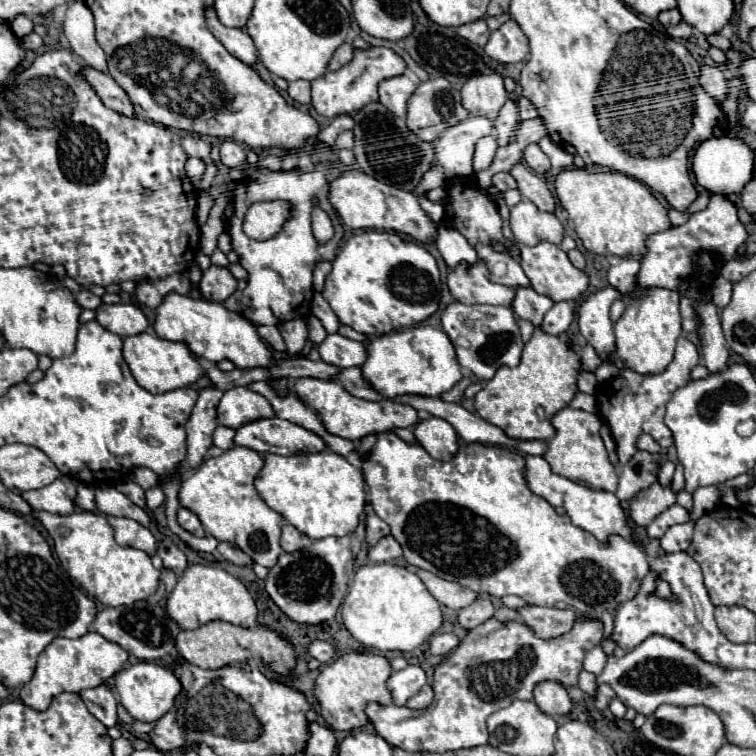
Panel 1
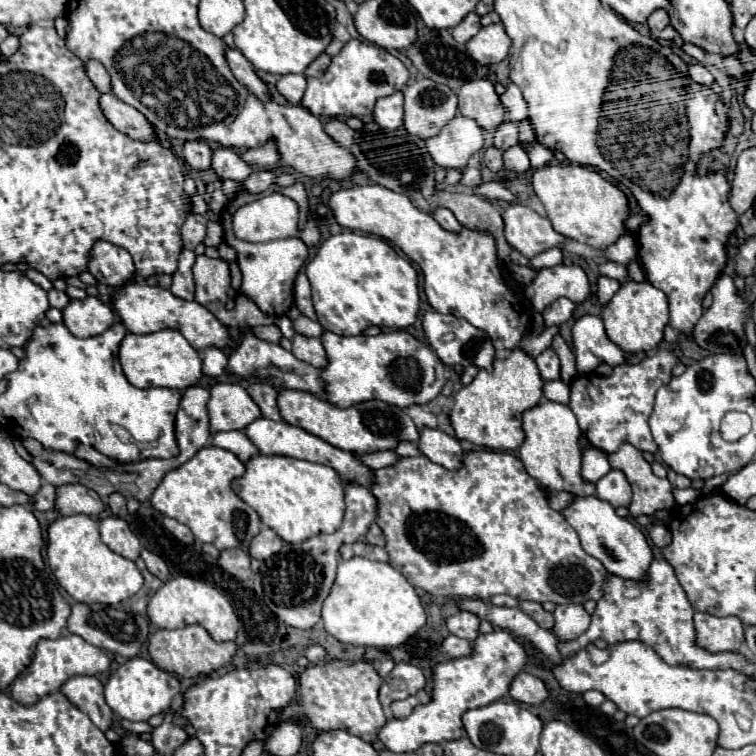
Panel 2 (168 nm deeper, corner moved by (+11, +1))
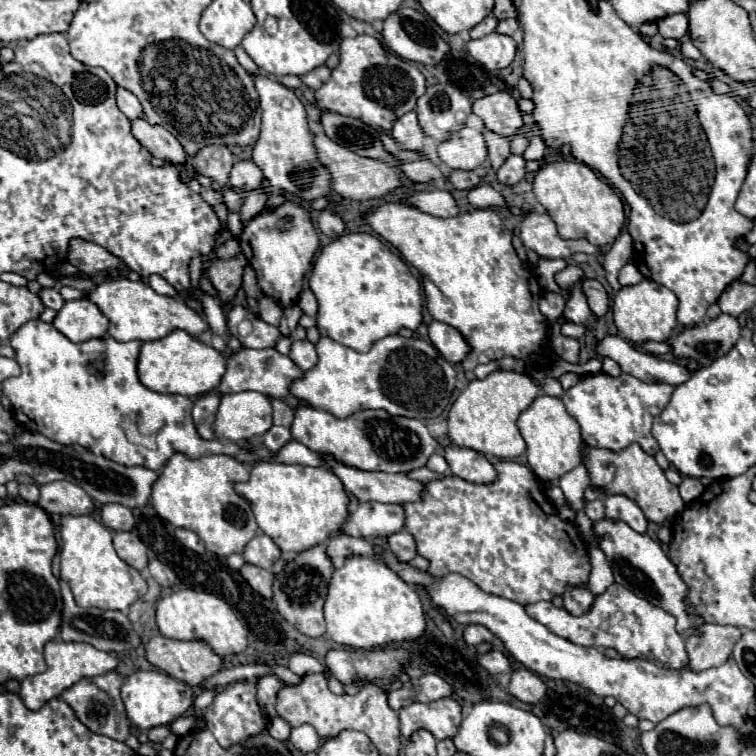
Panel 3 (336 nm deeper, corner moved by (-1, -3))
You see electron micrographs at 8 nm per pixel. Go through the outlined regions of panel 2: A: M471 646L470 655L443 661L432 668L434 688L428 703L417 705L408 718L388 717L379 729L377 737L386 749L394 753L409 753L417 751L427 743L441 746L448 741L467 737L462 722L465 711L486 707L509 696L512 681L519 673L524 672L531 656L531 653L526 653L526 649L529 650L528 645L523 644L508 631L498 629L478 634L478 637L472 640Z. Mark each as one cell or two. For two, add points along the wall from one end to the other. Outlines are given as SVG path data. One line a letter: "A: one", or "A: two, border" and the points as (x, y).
A: one

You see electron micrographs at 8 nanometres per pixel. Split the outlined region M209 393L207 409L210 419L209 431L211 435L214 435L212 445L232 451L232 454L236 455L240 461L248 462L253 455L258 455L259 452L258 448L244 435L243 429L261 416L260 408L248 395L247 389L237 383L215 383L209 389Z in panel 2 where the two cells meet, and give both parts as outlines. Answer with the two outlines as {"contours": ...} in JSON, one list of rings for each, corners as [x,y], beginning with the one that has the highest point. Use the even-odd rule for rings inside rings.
{"contours":[[[[215,383],[209,389],[209,393],[207,409],[211,435],[243,430],[261,416],[260,408],[242,385]]],[[[243,430],[216,433],[213,438],[212,445],[232,451],[243,463],[248,462],[253,455],[259,454],[258,448],[244,435]]]]}

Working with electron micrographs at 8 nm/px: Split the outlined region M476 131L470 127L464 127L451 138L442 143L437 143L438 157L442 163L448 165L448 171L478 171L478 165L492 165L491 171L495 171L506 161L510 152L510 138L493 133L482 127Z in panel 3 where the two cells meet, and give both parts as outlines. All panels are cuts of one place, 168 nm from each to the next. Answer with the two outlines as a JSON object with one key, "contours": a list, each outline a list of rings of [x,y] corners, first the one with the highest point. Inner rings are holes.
{"contours":[[[[485,126],[482,127],[481,132],[488,150],[487,165],[492,165],[491,171],[493,172],[500,168],[504,161],[506,161],[506,158],[511,154],[510,138],[493,133],[485,128]]],[[[464,127],[451,138],[442,143],[437,143],[438,157],[442,163],[448,165],[448,171],[478,171],[478,165],[488,163],[488,150],[484,136],[480,131],[470,127]]]]}

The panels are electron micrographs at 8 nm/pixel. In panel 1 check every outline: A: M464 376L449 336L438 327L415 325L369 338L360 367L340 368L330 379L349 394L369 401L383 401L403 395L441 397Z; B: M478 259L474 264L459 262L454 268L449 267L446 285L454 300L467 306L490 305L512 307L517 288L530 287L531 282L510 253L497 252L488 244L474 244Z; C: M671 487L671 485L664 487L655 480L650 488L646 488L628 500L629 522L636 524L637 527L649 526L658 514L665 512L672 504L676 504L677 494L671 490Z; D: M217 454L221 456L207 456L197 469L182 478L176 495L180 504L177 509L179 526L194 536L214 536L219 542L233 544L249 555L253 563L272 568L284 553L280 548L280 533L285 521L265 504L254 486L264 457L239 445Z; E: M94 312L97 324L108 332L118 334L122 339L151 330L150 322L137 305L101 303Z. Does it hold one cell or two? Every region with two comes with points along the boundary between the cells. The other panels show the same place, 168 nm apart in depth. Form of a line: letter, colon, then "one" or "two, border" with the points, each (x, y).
A: two, border (360, 367), (359, 373), (363, 380), (377, 394), (384, 398)
B: two, border (478, 259), (481, 258), (484, 261), (489, 277), (492, 280), (510, 285), (515, 289)
C: one
D: two, border (180, 507), (190, 509), (197, 516), (207, 535)
E: one

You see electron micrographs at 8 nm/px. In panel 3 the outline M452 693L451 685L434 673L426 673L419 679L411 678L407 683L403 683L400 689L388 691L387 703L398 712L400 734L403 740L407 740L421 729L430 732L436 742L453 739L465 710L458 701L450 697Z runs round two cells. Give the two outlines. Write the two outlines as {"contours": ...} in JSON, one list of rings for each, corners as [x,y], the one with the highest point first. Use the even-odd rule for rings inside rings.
{"contours":[[[[426,673],[419,679],[411,678],[398,690],[387,692],[388,706],[399,710],[409,703],[430,703],[452,696],[453,688],[445,679],[434,673]]],[[[445,697],[430,703],[409,703],[397,712],[403,740],[410,738],[416,731],[425,729],[436,742],[440,742],[456,736],[465,710],[452,697]]]]}

